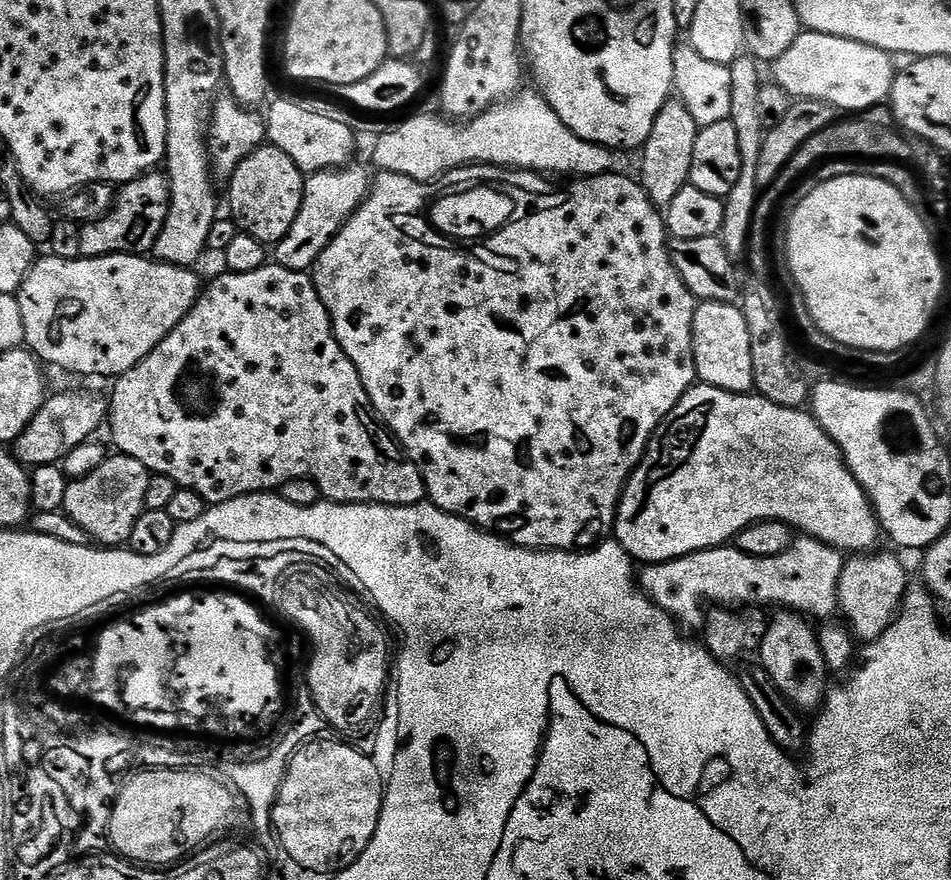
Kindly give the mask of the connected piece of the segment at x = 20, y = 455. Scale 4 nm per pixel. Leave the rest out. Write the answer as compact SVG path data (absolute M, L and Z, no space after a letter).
M68 390L47 397L38 414L14 442L14 454L21 464L37 468L61 463L80 444L91 439L108 418L109 401L94 390Z

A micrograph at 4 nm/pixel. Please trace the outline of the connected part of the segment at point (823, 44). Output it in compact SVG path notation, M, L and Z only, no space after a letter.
M804 30L794 46L774 61L774 80L785 93L801 101L821 100L837 110L845 108L848 114L864 114L867 108L883 100L885 103L891 97L892 85L898 75L898 68L892 65L892 60L889 53L869 44Z

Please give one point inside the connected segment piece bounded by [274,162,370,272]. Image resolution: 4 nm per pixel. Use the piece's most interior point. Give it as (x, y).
(331, 196)

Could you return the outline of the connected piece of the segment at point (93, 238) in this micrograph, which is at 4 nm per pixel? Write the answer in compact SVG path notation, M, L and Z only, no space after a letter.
M153 170L123 185L116 193L111 210L102 219L95 220L81 231L78 237L81 253L88 258L151 253L164 232L164 224L168 221L169 215L169 177L163 171Z

